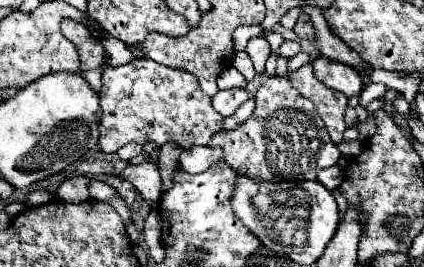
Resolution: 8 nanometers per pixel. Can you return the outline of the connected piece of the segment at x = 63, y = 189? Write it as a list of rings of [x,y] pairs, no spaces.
[[[71,177],[67,181],[63,181],[57,189],[57,197],[61,201],[69,201],[69,203],[81,203],[85,201],[85,189],[87,189],[89,179],[87,177]]]

